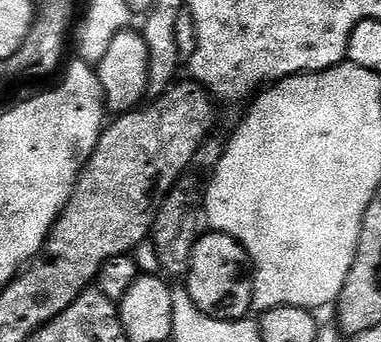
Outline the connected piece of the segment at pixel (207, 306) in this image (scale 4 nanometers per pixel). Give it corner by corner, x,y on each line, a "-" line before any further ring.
214,230
200,235
193,246
191,265
185,277
185,287
191,300
206,316
218,320
238,322
248,315
253,308
255,286
253,269
247,251
239,245
239,241
223,232

